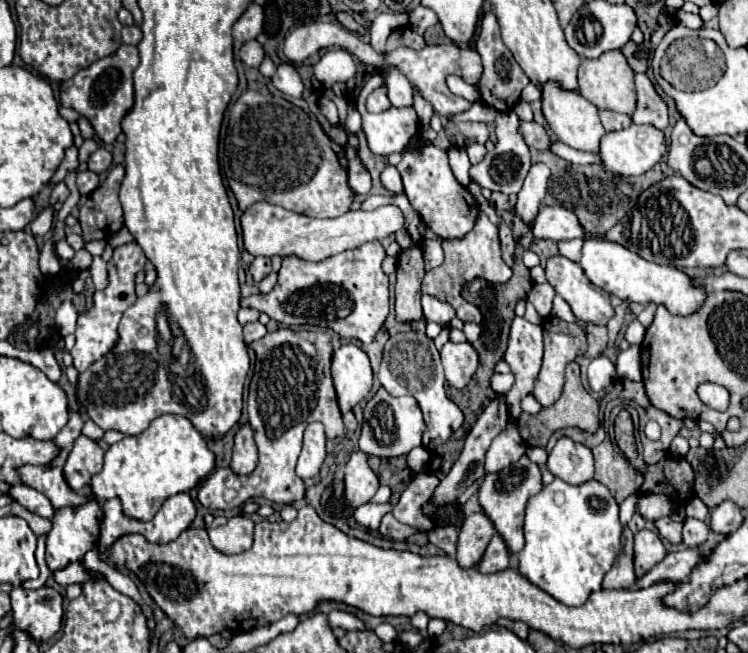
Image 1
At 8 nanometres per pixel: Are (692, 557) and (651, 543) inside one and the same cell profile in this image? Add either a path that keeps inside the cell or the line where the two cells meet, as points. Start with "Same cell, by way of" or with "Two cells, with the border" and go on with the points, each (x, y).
Two cells, with the border (637, 578), (642, 578), (647, 572), (650, 572), (668, 553)

